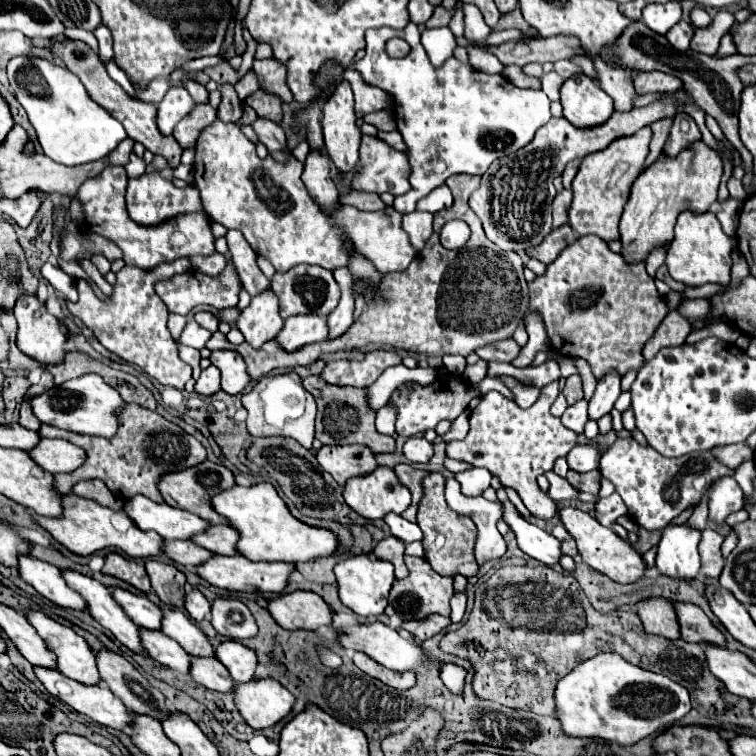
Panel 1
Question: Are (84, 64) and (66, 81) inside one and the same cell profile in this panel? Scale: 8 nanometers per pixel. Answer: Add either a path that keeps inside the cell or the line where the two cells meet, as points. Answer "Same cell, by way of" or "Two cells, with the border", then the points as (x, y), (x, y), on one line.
Two cells, with the border (56, 61), (63, 64), (70, 72), (73, 72), (80, 78), (82, 84), (84, 84), (89, 92), (90, 98), (118, 120), (124, 126), (127, 134)

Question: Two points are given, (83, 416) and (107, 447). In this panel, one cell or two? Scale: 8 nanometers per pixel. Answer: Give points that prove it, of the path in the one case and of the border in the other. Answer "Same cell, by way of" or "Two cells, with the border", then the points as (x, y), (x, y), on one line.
Two cells, with the border (41, 424), (55, 426), (56, 428), (78, 434), (112, 437), (118, 431), (115, 411), (125, 405), (125, 403)

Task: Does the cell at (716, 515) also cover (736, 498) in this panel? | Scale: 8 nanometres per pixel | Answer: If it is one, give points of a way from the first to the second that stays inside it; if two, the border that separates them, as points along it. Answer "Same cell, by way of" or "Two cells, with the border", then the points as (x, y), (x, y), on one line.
Same cell, by way of (735, 497)

